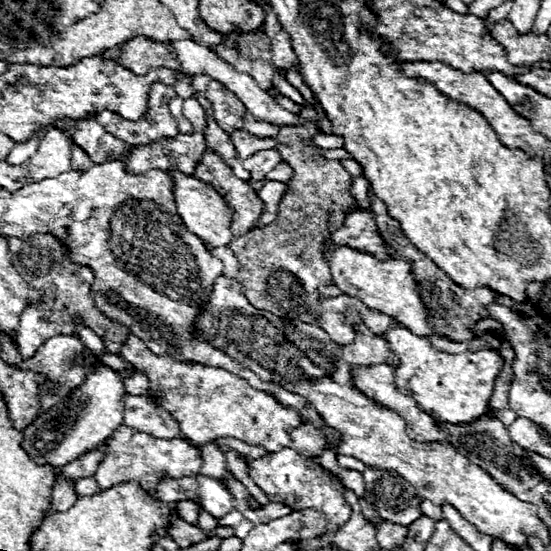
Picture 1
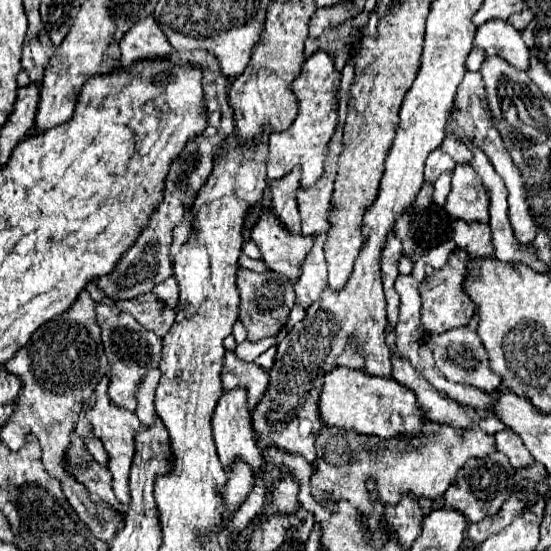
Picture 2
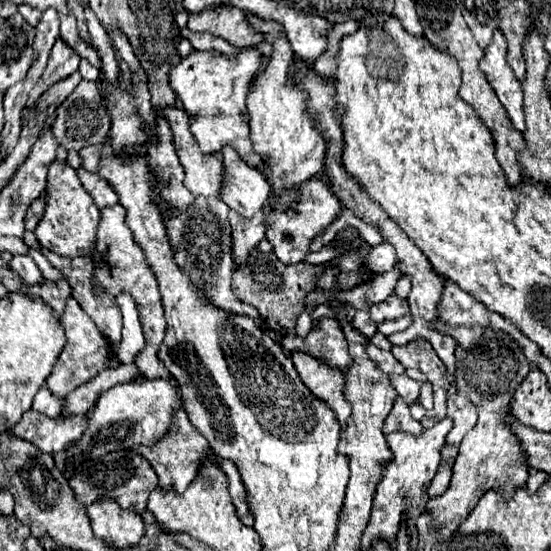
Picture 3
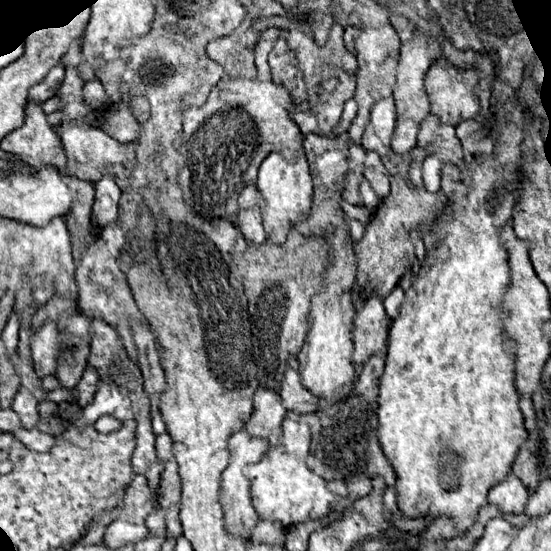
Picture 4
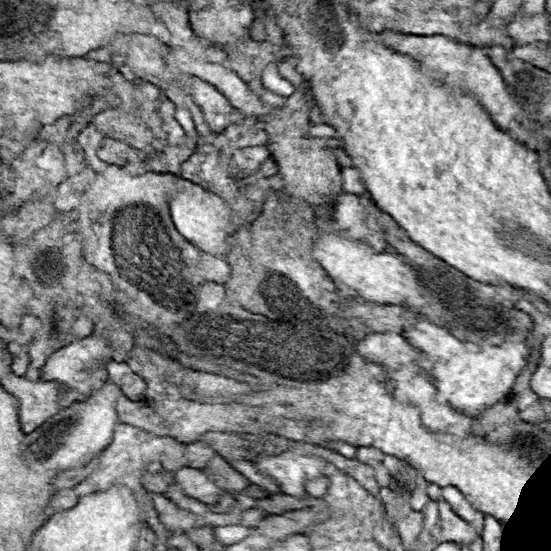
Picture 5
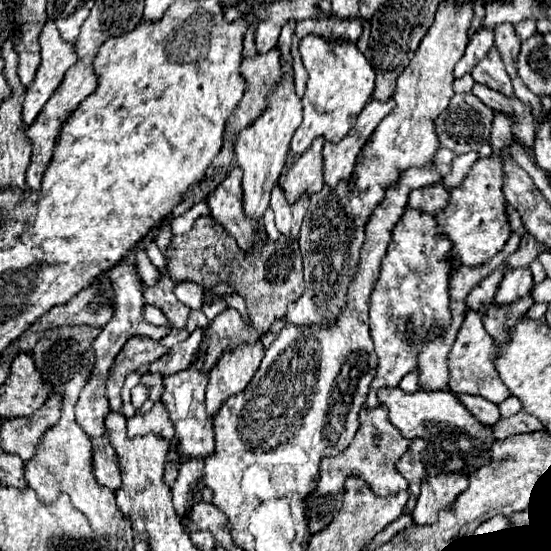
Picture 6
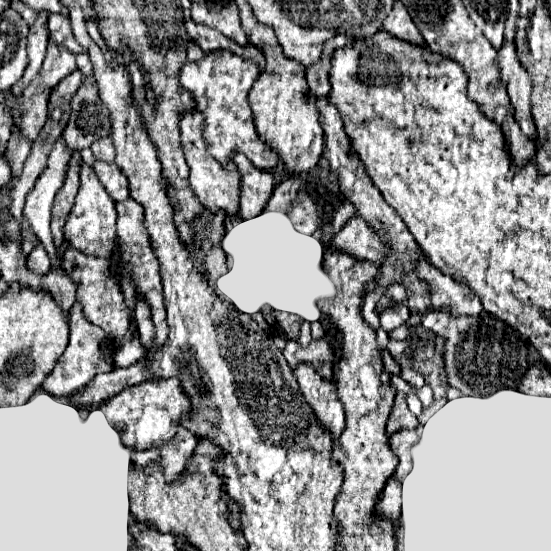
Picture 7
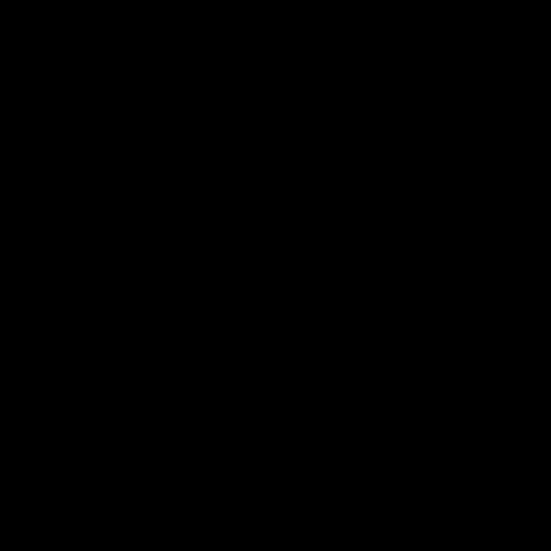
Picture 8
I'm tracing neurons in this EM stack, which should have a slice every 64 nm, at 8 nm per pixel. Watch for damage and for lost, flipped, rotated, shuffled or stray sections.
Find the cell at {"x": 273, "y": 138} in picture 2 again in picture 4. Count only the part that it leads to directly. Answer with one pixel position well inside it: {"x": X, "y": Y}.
{"x": 285, "y": 489}

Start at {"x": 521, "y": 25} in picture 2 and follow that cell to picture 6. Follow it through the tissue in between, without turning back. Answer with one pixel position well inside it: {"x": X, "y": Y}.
{"x": 528, "y": 28}

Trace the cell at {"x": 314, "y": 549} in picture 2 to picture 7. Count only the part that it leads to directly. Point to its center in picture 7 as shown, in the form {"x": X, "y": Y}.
{"x": 191, "y": 506}

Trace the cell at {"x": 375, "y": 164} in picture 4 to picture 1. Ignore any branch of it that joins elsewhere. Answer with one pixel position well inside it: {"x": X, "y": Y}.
{"x": 245, "y": 143}

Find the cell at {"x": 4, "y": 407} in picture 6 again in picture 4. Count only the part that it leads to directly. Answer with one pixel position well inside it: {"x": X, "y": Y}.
{"x": 450, "y": 90}

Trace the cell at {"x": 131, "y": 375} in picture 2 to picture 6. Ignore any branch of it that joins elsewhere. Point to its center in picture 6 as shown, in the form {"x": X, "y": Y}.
{"x": 142, "y": 350}

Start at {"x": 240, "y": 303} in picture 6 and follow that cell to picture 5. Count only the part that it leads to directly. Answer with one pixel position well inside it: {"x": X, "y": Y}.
{"x": 262, "y": 190}

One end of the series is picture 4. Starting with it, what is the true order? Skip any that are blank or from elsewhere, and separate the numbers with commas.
4, 5, 1, 6, 3, 7, 2

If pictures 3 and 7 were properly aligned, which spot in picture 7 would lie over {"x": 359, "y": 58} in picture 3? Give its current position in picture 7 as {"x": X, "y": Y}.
{"x": 346, "y": 66}

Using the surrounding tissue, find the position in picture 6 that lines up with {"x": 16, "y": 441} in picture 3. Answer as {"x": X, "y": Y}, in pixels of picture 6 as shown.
{"x": 533, "y": 431}

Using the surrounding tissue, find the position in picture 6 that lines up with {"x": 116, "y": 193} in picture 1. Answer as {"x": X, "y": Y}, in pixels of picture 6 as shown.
{"x": 235, "y": 452}

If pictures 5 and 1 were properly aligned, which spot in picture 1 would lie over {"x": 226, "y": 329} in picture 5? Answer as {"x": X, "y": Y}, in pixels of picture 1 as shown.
{"x": 231, "y": 320}

